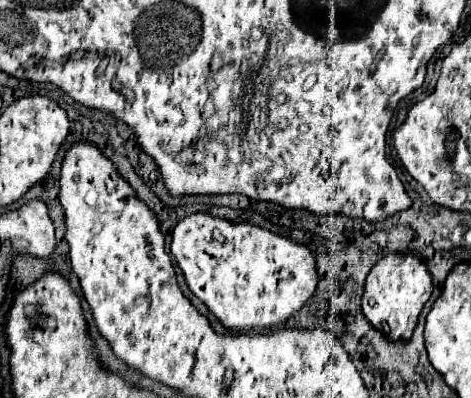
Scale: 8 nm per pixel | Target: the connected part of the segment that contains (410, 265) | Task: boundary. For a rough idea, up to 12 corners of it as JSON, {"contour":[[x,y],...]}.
{"contour":[[387,254],[361,308],[391,342],[409,340],[431,292],[421,258]]}

